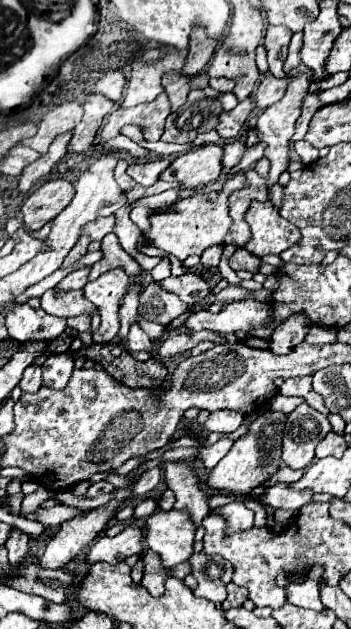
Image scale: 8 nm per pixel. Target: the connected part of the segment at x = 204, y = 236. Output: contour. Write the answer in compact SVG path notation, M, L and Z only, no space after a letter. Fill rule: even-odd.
M237 173L233 179L225 183L225 189L221 193L213 193L213 197L205 195L193 195L179 199L175 203L175 211L171 213L153 213L151 215L151 231L147 233L147 239L163 249L167 255L177 257L179 261L185 261L189 255L201 255L207 247L211 245L223 245L223 237L227 235L231 227L231 217L229 217L229 207L227 207L227 197L241 189L245 185L245 175Z

